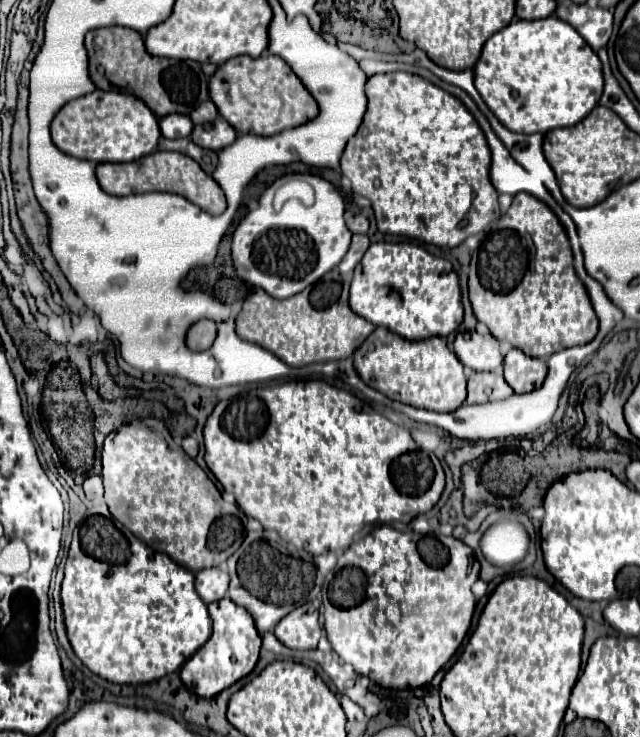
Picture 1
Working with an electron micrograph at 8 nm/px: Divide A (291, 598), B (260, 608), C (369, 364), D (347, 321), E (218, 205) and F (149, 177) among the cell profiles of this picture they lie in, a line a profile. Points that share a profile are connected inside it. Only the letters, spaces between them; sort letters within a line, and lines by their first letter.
A B
C
D
E F

